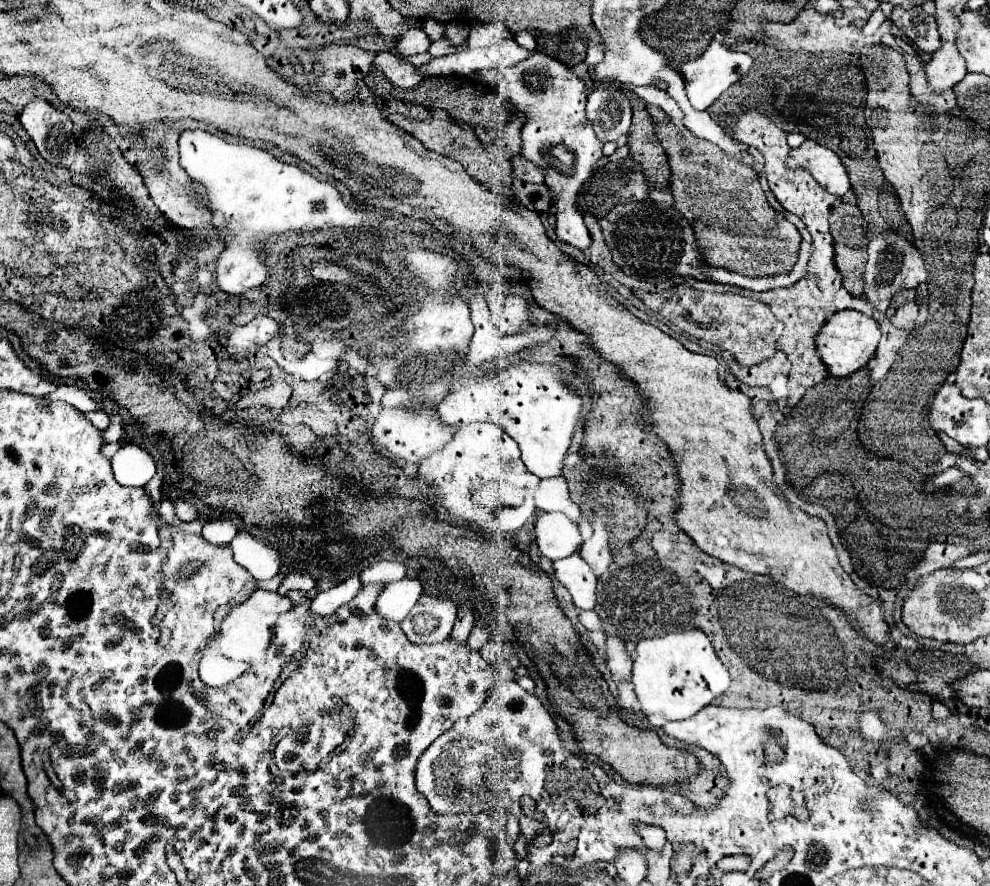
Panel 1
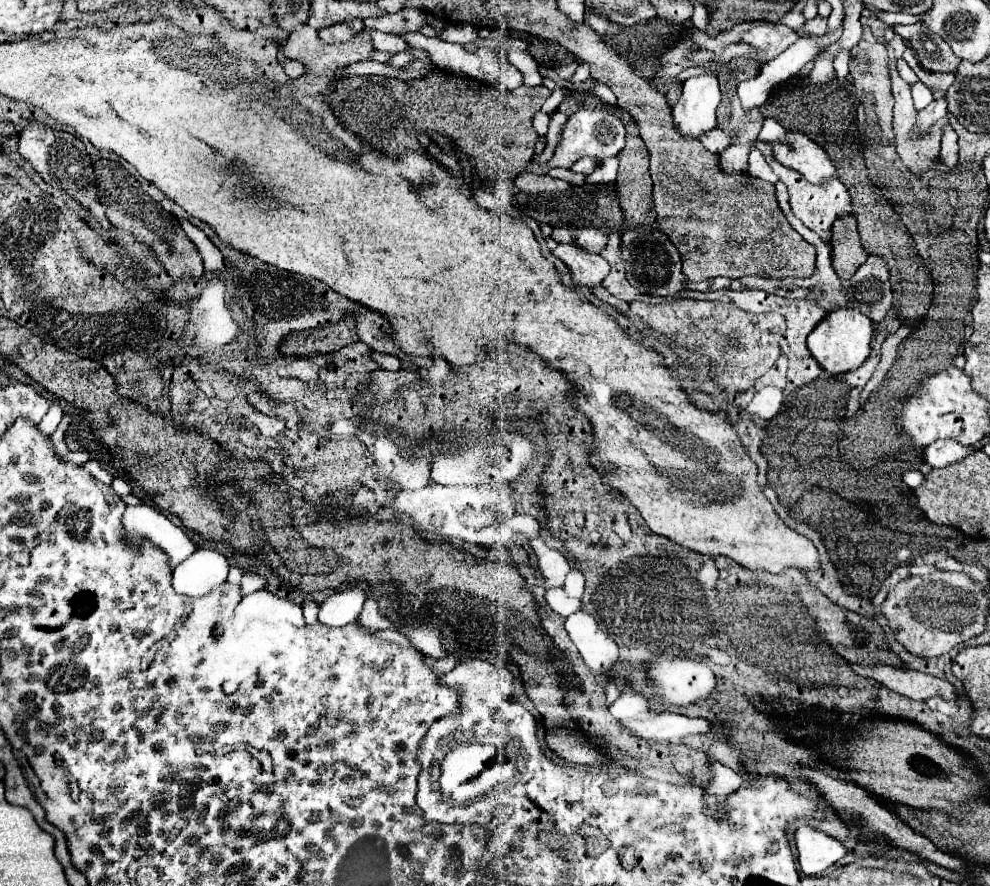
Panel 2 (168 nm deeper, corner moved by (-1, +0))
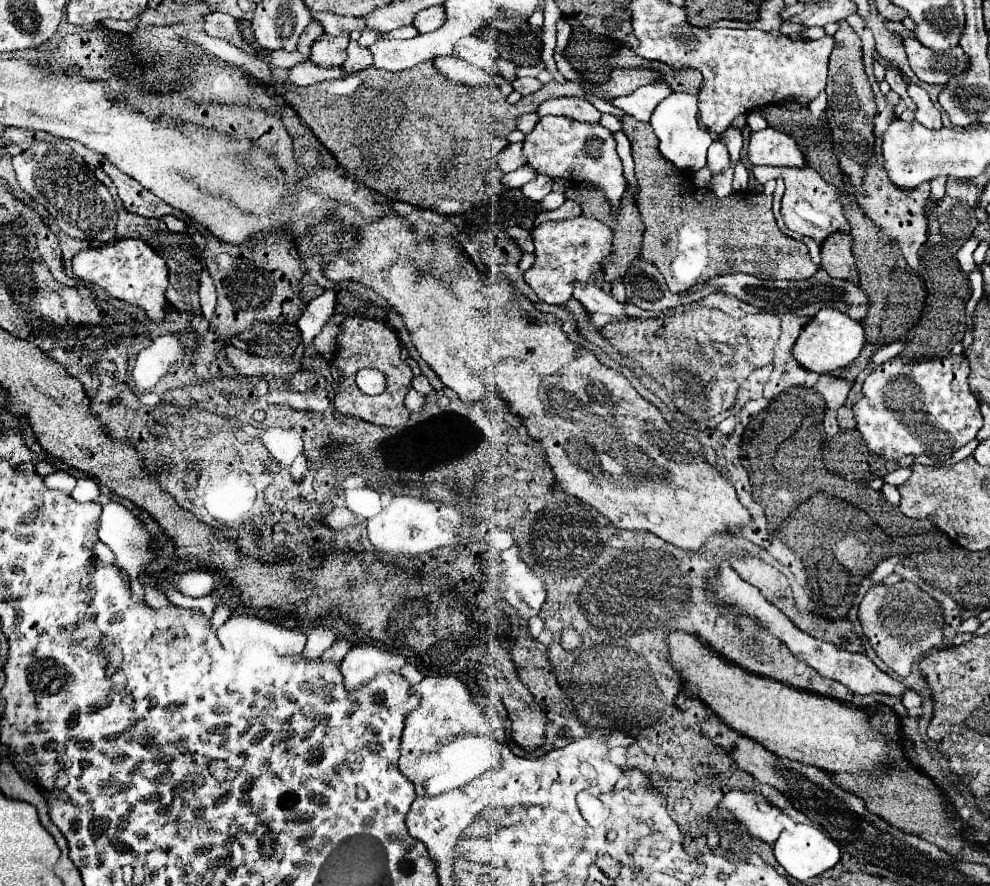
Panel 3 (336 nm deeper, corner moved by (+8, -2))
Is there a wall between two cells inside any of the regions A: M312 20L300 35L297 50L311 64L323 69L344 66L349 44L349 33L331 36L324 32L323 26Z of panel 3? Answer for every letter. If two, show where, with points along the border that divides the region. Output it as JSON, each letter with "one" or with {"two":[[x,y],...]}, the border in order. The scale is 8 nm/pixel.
{"A":{"two":[[324,33],[320,34],[312,43],[308,58]]}}

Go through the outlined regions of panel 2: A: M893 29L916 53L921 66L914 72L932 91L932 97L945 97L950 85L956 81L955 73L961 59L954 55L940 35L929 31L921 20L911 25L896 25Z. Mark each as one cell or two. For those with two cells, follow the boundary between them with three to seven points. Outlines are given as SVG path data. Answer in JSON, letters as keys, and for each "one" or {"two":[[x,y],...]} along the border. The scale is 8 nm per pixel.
{"A":{"two":[[920,66],[931,71],[951,71],[954,74]]}}

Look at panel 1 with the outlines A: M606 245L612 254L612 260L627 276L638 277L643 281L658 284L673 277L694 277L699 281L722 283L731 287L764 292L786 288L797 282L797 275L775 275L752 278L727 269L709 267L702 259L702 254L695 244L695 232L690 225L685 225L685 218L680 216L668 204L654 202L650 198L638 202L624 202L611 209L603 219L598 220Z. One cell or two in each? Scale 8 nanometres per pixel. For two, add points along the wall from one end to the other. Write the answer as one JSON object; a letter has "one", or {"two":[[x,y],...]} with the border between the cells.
{"A":"one"}

